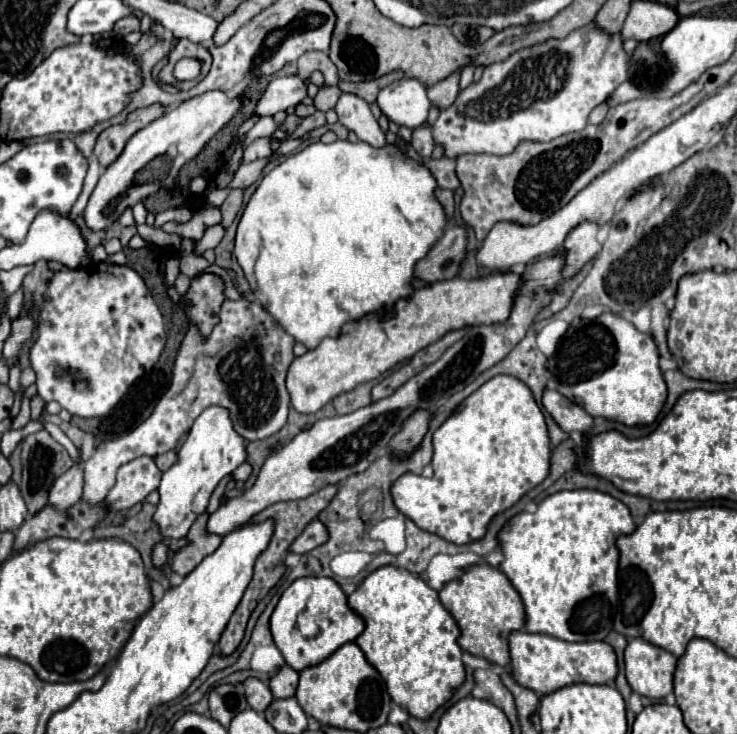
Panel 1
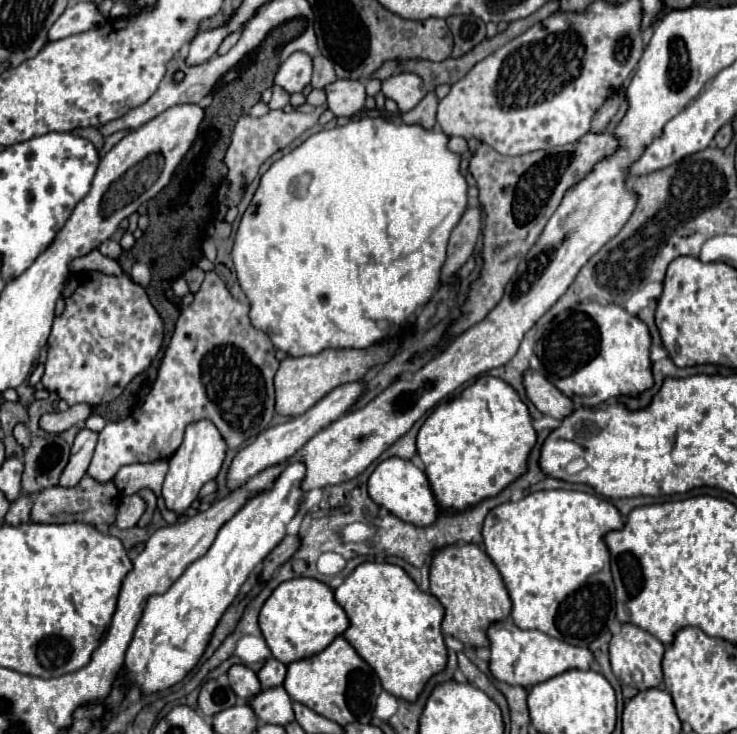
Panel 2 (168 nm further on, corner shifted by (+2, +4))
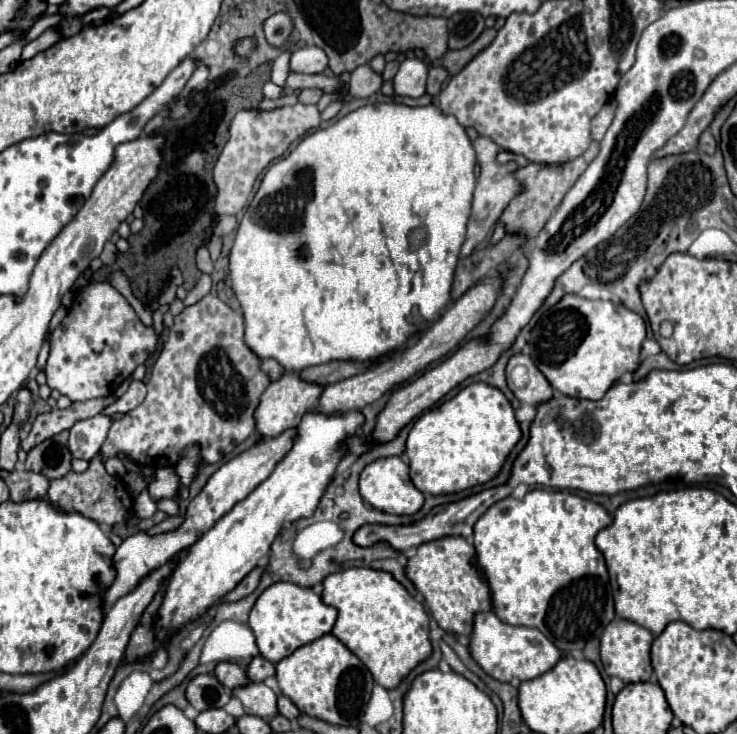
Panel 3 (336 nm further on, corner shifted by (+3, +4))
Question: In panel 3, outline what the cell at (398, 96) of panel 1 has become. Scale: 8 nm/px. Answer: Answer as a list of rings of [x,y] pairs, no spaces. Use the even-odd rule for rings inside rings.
[[[419,58],[405,60],[399,66],[399,72],[393,78],[395,94],[419,98],[425,94],[425,80],[427,80],[427,64]]]

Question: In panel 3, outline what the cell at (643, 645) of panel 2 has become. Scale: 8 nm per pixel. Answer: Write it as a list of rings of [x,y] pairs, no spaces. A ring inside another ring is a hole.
[[[615,618],[603,632],[601,636],[601,662],[603,668],[609,676],[617,676],[621,678],[625,684],[635,684],[635,682],[647,682],[653,674],[653,666],[651,666],[651,644],[653,644],[655,636],[639,626],[633,624],[629,620],[623,618]]]

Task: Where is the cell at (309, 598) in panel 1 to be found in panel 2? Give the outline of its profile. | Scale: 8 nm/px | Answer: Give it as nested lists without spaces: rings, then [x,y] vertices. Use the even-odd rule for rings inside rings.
[[[292,578],[282,582],[264,602],[258,624],[276,660],[290,664],[322,652],[336,636],[348,628],[346,612],[336,604],[334,592],[314,578]]]

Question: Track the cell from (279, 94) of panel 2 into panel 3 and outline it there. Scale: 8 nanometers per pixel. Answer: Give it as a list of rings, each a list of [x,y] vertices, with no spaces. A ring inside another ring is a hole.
[[[281,52],[279,58],[273,62],[273,72],[271,72],[271,82],[283,90],[287,90],[285,82],[289,76],[289,56],[291,56],[289,52]]]

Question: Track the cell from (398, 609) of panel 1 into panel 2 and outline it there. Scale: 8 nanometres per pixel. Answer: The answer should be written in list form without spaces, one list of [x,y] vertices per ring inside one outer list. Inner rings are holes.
[[[364,562],[334,590],[334,598],[350,620],[342,636],[370,664],[386,692],[412,702],[428,678],[446,666],[446,644],[440,632],[444,608],[432,594],[424,594],[400,566]]]

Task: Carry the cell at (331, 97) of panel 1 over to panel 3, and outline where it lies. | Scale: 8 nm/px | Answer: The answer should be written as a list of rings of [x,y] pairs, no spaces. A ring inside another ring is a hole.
[[[317,88],[301,90],[301,94],[299,94],[299,102],[301,102],[301,104],[317,104],[321,96],[323,96],[323,92],[317,90]]]

